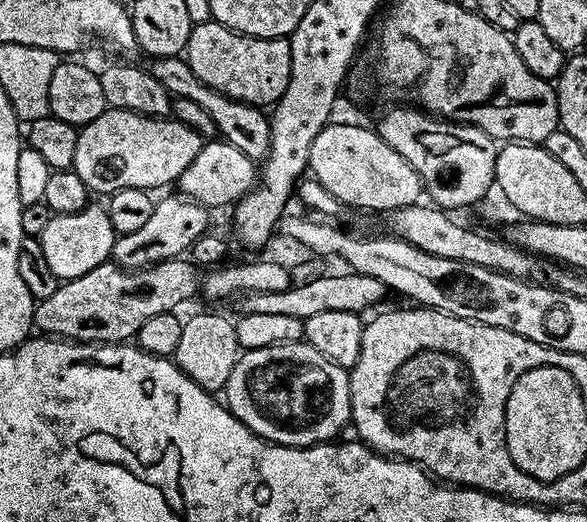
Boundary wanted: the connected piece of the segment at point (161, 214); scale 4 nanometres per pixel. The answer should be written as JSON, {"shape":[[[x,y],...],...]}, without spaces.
{"shape":[[[183,195],[159,198],[154,207],[154,215],[139,231],[119,234],[112,248],[111,260],[121,265],[123,269],[148,269],[163,261],[175,257],[184,257],[195,243],[205,233],[209,232],[208,216],[210,210],[206,205],[199,205],[197,201],[190,201]]]}

